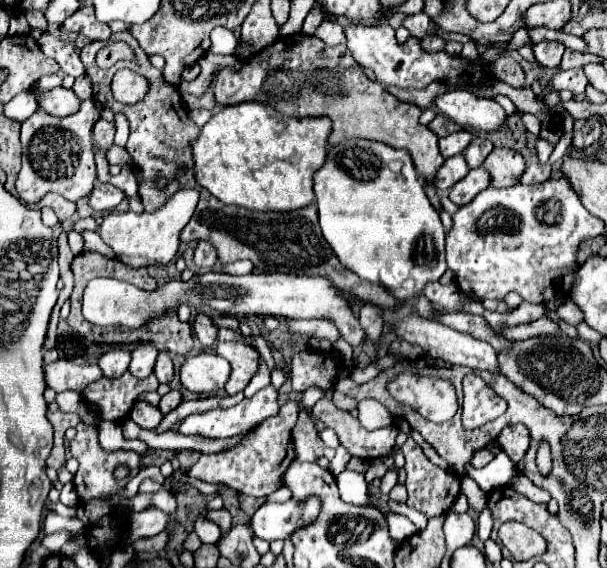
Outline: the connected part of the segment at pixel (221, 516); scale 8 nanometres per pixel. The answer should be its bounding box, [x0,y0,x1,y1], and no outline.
[206,509,232,533]

